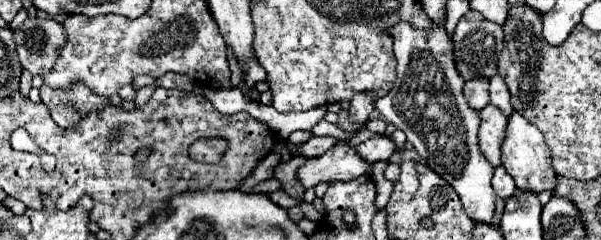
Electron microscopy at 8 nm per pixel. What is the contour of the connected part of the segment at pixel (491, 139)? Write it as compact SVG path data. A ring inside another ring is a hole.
M488 104L480 110L480 130L478 130L478 144L480 152L492 166L500 164L500 144L504 140L504 124L506 116L500 108Z

